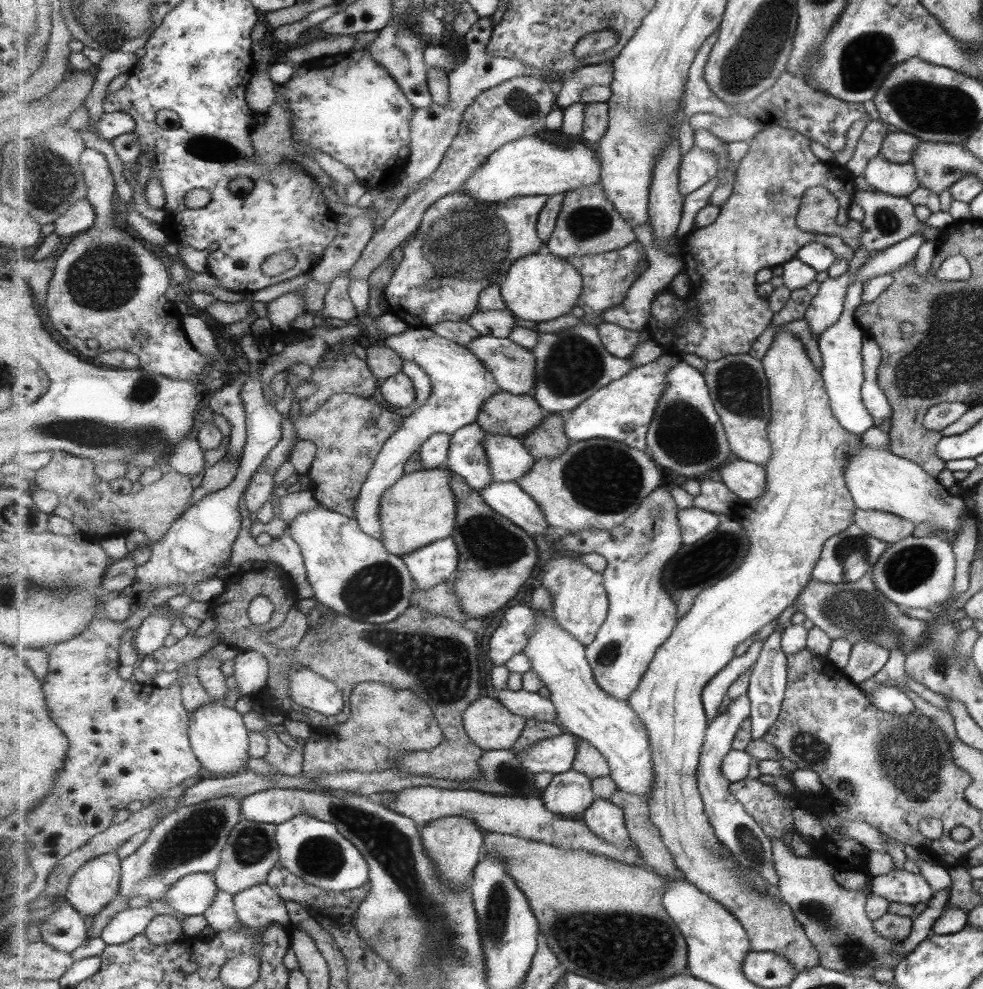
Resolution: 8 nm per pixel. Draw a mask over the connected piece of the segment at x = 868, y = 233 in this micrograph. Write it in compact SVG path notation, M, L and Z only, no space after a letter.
M858 185L852 196L852 203L859 206L863 211L863 218L860 222L860 244L858 244L860 248L858 249L877 252L915 233L923 235L925 241L937 240L939 234L941 234L941 229L931 228L918 220L918 217L914 215L914 204L911 204L911 201L908 201L905 197L869 191Z

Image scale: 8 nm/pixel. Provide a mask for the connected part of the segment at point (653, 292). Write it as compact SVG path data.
M649 223L642 224L641 227L637 227L634 232L638 236L638 240L642 242L642 245L646 248L646 254L650 261L649 269L646 269L639 278L638 282L630 289L629 295L625 303L621 307L611 309L603 315L603 320L609 323L617 323L623 326L627 326L632 329L647 329L649 322L649 314L651 314L651 306L653 306L653 298L659 294L659 291L670 288L671 281L677 274L686 272L686 262L678 254L677 257L673 257L669 253L664 253L658 249L656 245L656 236L654 226Z

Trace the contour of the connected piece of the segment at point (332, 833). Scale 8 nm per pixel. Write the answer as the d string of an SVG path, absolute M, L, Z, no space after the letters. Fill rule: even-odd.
M299 814L278 826L276 839L280 846L280 860L311 886L334 893L362 888L370 880L370 864L366 856L330 821Z

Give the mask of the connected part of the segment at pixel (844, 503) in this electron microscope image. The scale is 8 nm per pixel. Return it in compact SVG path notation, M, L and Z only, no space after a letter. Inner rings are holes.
M787 330L779 332L762 363L770 382L771 423L768 433L774 448L772 460L766 467L768 492L751 502L740 501L731 514L747 531L752 542L751 553L737 572L705 589L697 597L691 612L680 619L671 638L659 647L637 690L628 701L650 732L655 770L655 787L648 798L651 820L674 854L678 867L686 874L689 883L713 900L724 904L743 923L753 951L771 951L786 956L800 973L819 966L818 949L814 947L789 904L780 897L775 899L759 893L751 885L751 880L738 870L737 861L730 860L730 856L724 852L723 843L715 835L710 817L706 814L706 805L699 791L699 764L710 723L703 693L707 684L735 658L737 647L742 642L749 640L763 626L771 624L796 602L813 579L826 540L854 524L857 508L846 487L844 471L848 458L860 448L860 438L855 433L847 432L833 416L820 369L815 366L803 342L794 333Z

